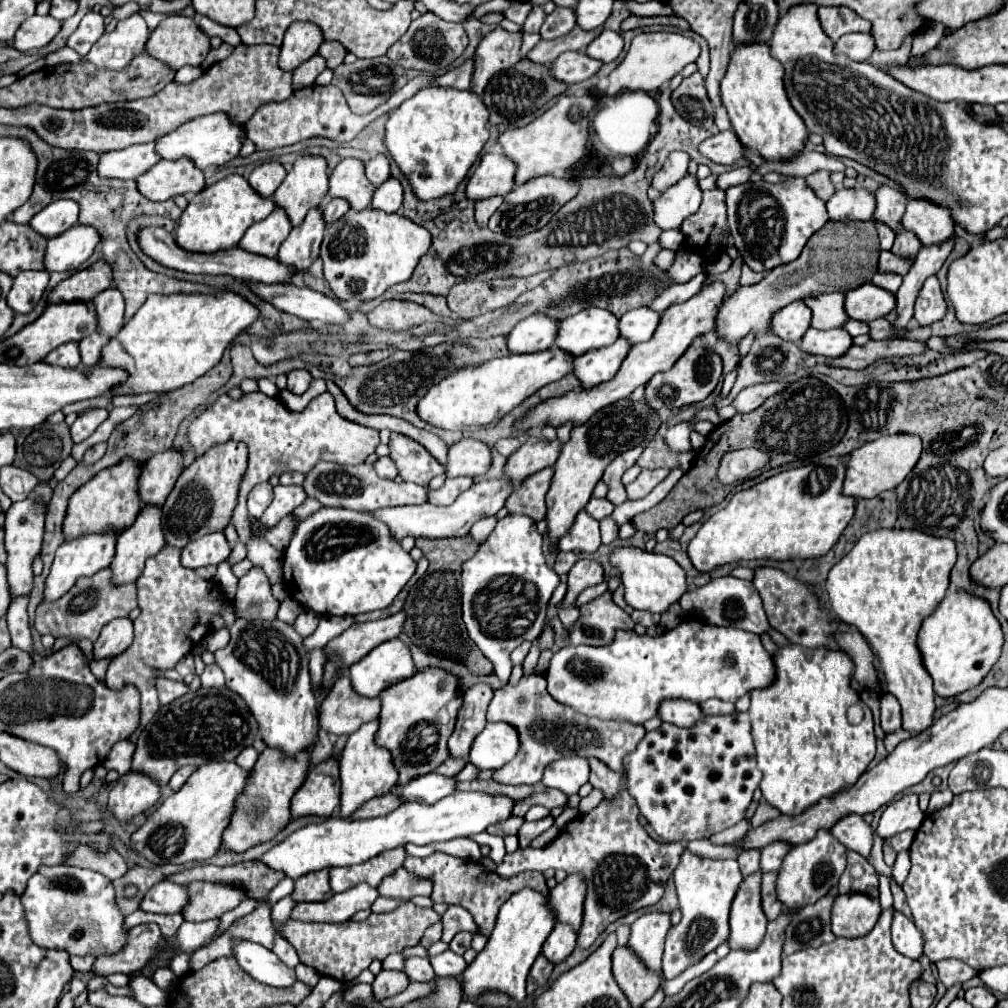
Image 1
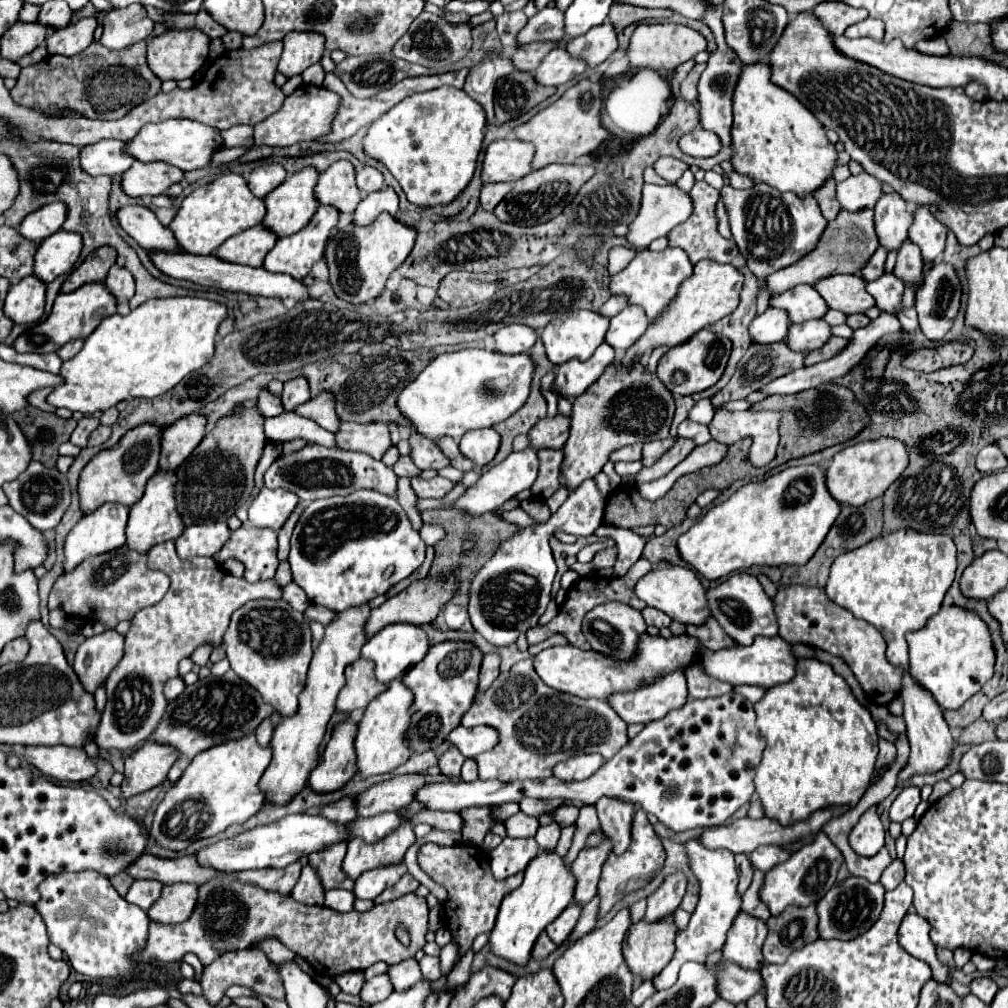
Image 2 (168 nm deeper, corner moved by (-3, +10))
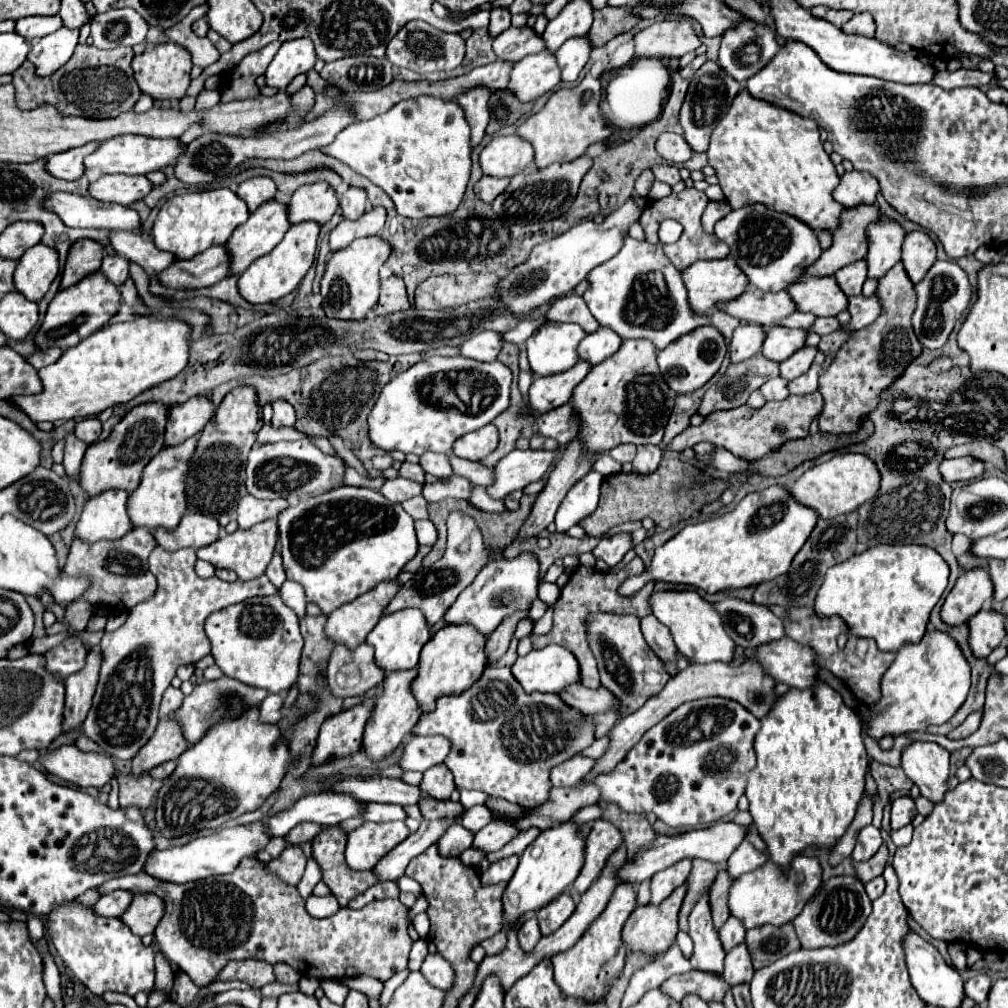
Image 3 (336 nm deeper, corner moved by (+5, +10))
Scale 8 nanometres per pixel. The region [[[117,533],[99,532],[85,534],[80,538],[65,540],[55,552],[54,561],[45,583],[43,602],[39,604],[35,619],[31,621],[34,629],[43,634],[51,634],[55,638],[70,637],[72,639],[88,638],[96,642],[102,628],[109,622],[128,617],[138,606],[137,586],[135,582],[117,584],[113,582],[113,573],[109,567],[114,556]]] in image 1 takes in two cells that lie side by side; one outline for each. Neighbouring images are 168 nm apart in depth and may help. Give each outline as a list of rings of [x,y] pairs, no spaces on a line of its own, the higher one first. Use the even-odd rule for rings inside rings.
[[[113,532],[85,534],[80,538],[65,540],[55,552],[54,561],[45,583],[43,601],[58,600],[73,589],[78,578],[92,576],[109,567],[115,556],[116,542],[117,533]]]
[[[106,567],[92,576],[78,578],[73,589],[58,600],[43,601],[37,607],[36,617],[31,623],[40,635],[51,634],[57,639],[59,636],[76,640],[88,638],[93,643],[106,624],[128,617],[137,606],[136,583],[114,583],[112,570]]]

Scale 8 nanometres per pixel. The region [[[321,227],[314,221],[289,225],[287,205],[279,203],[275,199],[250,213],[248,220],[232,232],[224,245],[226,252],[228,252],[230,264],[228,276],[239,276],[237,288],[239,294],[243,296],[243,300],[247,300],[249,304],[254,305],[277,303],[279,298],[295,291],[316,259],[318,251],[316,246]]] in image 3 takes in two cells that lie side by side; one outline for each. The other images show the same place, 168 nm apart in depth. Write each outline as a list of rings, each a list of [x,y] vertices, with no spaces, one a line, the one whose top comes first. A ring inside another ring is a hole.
[[[273,199],[261,205],[255,212],[250,213],[244,224],[237,227],[225,242],[225,249],[229,257],[228,276],[240,276],[254,260],[268,254],[276,244],[281,242],[287,230],[289,230],[289,219],[287,216],[287,205]]]
[[[314,221],[290,225],[281,242],[268,254],[254,260],[249,268],[240,274],[237,288],[243,300],[254,305],[277,303],[279,298],[295,291],[316,259],[318,251],[316,246],[321,227]]]

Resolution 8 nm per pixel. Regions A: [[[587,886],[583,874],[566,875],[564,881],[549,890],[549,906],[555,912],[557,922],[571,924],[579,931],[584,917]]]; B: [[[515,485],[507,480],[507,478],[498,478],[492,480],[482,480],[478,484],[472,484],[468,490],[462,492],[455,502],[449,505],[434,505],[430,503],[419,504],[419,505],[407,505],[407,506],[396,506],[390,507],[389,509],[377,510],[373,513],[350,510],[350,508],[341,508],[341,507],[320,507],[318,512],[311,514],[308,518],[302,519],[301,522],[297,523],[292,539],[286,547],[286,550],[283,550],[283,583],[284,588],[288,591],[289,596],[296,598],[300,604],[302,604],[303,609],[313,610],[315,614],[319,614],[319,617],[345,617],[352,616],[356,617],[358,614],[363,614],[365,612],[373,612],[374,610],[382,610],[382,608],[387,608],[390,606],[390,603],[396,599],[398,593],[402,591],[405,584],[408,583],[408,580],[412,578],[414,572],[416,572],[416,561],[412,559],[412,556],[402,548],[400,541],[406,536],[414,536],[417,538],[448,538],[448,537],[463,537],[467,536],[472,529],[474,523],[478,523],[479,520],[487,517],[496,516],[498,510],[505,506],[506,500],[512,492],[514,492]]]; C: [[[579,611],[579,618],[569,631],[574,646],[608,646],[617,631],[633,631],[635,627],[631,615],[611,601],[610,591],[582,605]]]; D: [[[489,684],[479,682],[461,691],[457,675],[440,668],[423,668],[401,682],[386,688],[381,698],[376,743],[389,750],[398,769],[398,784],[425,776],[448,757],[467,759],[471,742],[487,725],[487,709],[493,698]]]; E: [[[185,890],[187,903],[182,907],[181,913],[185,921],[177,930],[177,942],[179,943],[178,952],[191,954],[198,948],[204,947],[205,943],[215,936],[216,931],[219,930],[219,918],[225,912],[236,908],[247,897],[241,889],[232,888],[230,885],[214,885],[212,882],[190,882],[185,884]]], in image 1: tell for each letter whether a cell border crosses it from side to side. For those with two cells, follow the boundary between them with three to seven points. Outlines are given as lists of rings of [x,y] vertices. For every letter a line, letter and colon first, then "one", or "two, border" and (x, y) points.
A: one
B: two, border (372, 514), (382, 521), (389, 528), (390, 533), (399, 541)
C: one
D: two, border (463, 691), (462, 702), (454, 728), (446, 743), (450, 756)
E: two, border (218, 919), (212, 918), (199, 922), (184, 921)

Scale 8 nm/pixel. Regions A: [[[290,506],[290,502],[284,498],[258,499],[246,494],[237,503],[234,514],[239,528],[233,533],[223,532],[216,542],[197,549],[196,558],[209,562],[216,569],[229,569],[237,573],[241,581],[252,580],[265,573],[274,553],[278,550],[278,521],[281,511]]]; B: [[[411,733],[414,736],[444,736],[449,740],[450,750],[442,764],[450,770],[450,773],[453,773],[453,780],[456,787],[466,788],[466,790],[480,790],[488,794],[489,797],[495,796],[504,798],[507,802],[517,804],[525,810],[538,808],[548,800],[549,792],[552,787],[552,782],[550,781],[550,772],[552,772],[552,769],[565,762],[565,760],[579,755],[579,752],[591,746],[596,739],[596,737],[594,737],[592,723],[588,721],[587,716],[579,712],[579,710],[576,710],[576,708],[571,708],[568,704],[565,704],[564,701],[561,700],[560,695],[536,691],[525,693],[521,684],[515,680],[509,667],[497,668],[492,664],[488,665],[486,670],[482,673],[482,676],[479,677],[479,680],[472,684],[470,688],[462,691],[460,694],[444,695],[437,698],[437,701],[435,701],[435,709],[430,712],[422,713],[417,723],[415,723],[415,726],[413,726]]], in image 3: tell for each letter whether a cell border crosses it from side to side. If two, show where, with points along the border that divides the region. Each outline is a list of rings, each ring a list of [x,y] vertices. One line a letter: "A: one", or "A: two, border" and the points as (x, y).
A: two, border (275, 519), (270, 518), (259, 521), (246, 529), (239, 528)
B: one

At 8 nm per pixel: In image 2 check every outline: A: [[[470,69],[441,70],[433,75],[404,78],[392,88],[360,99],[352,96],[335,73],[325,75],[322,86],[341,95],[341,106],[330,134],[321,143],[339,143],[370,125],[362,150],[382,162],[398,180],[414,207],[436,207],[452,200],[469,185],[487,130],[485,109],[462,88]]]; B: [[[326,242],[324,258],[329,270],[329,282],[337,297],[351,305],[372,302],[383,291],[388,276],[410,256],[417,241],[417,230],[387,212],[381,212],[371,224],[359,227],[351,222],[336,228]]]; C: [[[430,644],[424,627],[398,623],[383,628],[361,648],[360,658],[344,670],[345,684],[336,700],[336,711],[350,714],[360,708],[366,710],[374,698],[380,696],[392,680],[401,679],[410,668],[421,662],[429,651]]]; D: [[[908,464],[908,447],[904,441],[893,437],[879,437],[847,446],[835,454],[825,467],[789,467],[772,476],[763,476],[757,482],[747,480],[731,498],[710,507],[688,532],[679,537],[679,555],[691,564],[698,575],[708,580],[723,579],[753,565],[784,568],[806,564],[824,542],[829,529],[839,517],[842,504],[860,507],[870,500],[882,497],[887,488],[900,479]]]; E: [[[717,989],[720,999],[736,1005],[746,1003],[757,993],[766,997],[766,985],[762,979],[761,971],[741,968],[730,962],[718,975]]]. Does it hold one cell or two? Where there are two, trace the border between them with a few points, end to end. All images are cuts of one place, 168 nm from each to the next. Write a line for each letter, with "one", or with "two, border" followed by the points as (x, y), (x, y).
A: two, border (461, 89), (452, 85), (440, 85), (436, 88), (411, 93), (369, 124)
B: one
C: two, border (360, 658), (367, 659), (373, 665), (373, 676), (378, 681), (387, 684)
D: two, border (825, 466), (825, 486), (828, 492), (841, 504)
E: one

